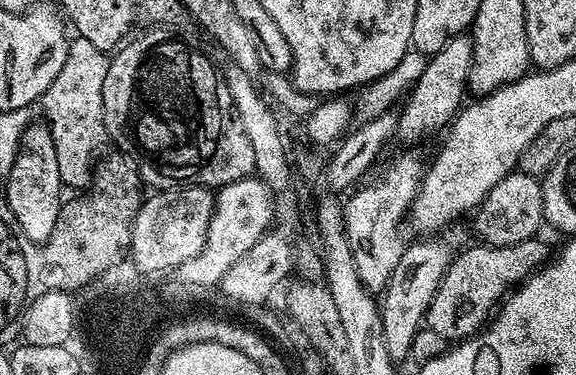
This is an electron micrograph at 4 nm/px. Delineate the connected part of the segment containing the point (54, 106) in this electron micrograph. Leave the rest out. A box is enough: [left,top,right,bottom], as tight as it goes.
[42,38,109,185]

